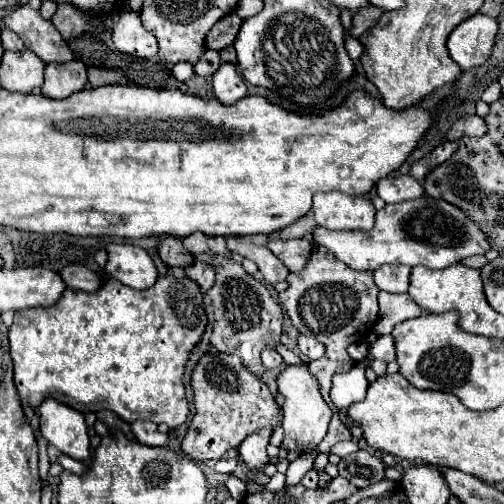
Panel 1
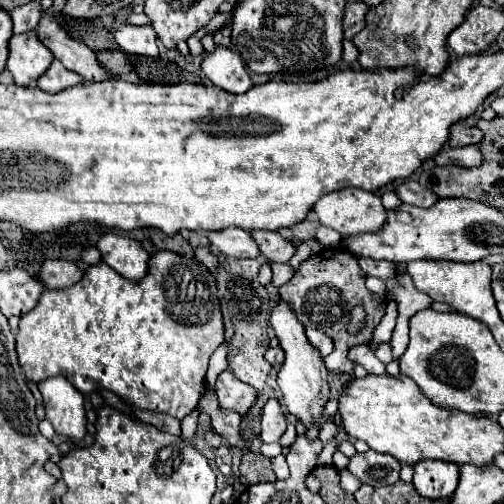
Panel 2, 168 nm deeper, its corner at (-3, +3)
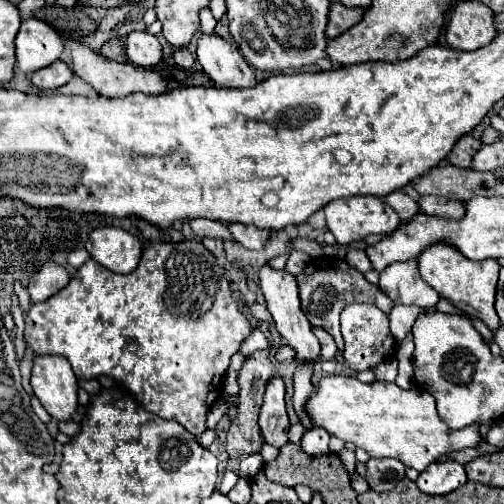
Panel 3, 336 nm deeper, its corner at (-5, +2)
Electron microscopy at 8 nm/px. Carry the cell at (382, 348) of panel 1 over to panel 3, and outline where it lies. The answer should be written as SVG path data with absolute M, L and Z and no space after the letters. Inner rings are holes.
M393 262L381 272L379 288L393 298L395 304L413 304L419 308L435 308L439 294L419 276L417 262Z

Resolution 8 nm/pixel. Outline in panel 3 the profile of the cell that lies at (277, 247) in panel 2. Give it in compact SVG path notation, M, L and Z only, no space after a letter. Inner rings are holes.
M229 224L229 230L233 238L249 250L263 250L271 238L269 230L259 230L255 226L245 226L245 224Z

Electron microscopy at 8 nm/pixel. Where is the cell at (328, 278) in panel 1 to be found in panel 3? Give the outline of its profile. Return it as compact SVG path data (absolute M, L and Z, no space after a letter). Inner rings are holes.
M339 258L311 260L305 266L305 270L297 276L297 284L299 284L299 296L301 296L301 310L307 314L307 320L311 322L311 326L319 326L335 338L339 354L343 354L343 336L339 330L339 314L347 304L371 302L385 314L389 314L389 310L393 308L393 300L387 294L383 294L379 290L379 286L369 284L359 270L353 270L345 260L339 260Z

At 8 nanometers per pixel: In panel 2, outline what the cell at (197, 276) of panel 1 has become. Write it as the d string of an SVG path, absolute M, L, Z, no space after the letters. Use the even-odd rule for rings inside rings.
M197 247L197 249L195 249L195 257L197 257L203 265L207 265L207 269L215 271L215 267L217 267L217 257L215 257L215 253L213 253L209 247Z

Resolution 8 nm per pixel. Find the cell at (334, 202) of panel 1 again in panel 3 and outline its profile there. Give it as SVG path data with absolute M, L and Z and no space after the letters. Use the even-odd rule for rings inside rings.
M349 196L349 198L339 198L329 202L325 208L325 218L327 218L327 228L333 232L335 240L343 246L363 240L369 234L387 234L391 230L397 228L397 224L401 222L399 216L393 212L393 208L389 208L383 198L379 196Z

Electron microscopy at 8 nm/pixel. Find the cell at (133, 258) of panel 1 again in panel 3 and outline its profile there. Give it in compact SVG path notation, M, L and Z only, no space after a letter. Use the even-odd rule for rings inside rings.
M101 226L91 232L87 252L93 260L103 264L111 272L133 272L141 260L141 242L129 232L115 226Z

